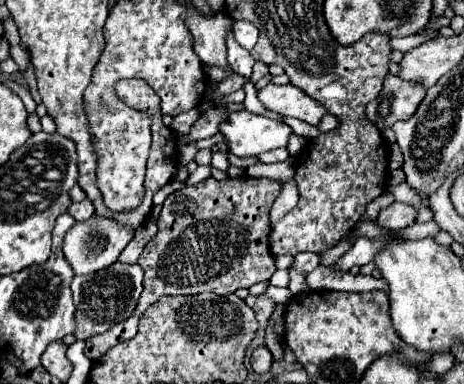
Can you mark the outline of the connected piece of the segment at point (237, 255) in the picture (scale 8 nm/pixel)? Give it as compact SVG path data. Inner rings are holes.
M208 177L198 185L186 185L170 193L158 219L158 233L138 257L138 265L144 269L144 291L136 311L106 333L88 337L84 355L96 361L120 341L132 339L140 315L162 295L198 295L204 291L230 295L240 287L252 287L254 283L270 279L276 267L268 249L268 213L278 193L280 183L262 177L236 177L224 181Z

